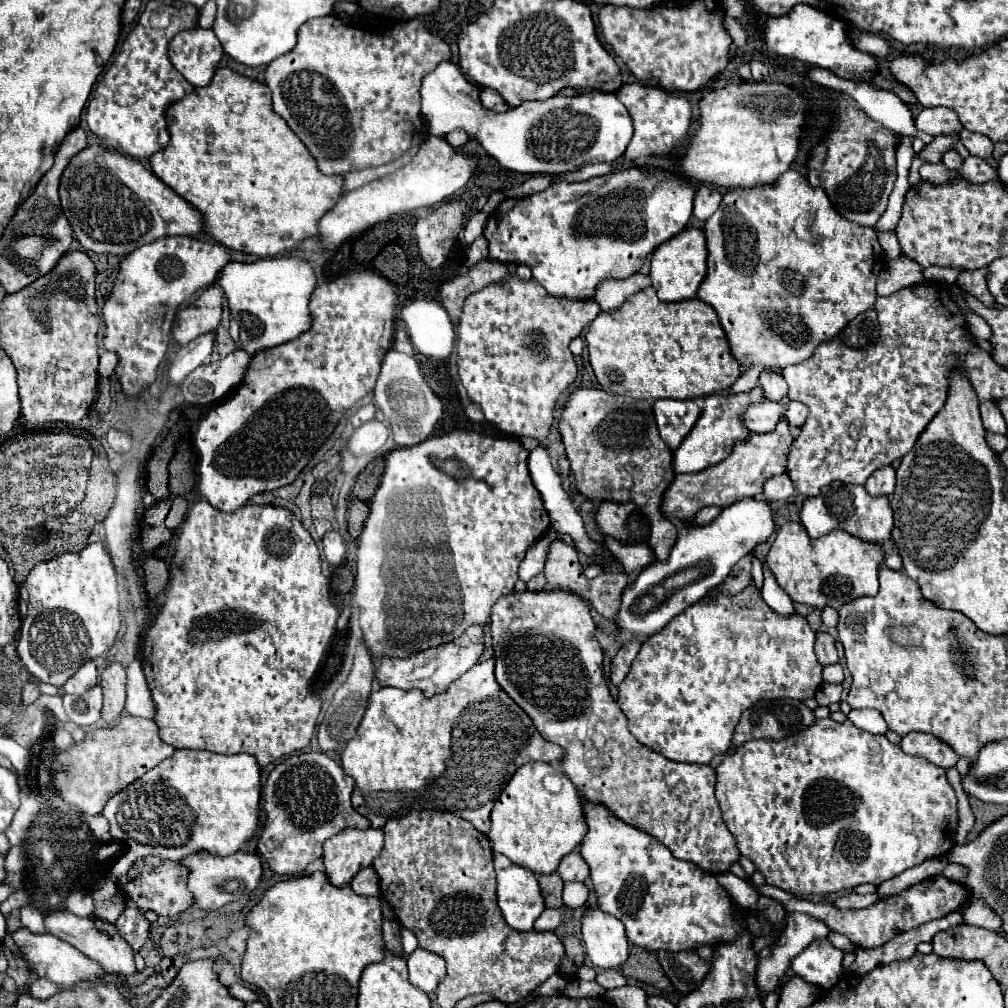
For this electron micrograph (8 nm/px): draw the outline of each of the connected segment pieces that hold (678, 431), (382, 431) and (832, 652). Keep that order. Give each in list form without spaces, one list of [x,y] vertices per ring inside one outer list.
[[[658,400],[654,404],[660,436],[666,440],[670,450],[676,450],[680,446],[682,438],[686,438],[694,422],[700,418],[700,412],[702,410],[694,400]]]
[[[374,418],[354,430],[354,434],[348,440],[348,450],[354,456],[364,456],[364,454],[376,452],[378,448],[384,446],[384,442],[388,440],[388,434],[390,434],[388,424]]]
[[[826,632],[816,634],[816,656],[822,666],[838,662],[838,652],[834,646],[834,638],[830,634],[826,634]]]

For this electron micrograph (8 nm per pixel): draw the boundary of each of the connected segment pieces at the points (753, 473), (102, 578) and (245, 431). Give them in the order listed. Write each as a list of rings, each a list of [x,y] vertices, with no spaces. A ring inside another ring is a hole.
[[[782,416],[776,430],[768,434],[752,434],[750,438],[746,438],[746,442],[736,442],[736,448],[718,466],[710,466],[696,474],[678,474],[664,494],[662,510],[688,522],[702,506],[726,508],[740,496],[762,494],[764,482],[768,478],[786,472],[786,454],[792,446],[792,440],[794,438],[790,434],[788,420]]]
[[[104,542],[36,564],[24,588],[28,598],[20,604],[22,640],[18,654],[32,676],[52,686],[64,686],[82,662],[94,660],[114,644],[120,630],[118,580]]]
[[[352,271],[341,274],[328,284],[322,284],[314,290],[312,298],[310,298],[310,310],[312,310],[312,330],[308,330],[306,334],[302,334],[300,338],[296,338],[294,342],[286,342],[282,346],[264,350],[260,354],[256,354],[248,366],[248,372],[244,376],[244,380],[240,382],[240,386],[236,388],[234,394],[230,394],[226,400],[222,400],[220,404],[216,404],[210,412],[208,412],[196,426],[196,432],[192,434],[190,442],[192,448],[196,452],[196,488],[198,492],[218,510],[222,512],[234,512],[240,506],[244,506],[254,494],[262,494],[266,490],[274,490],[274,488],[282,488],[288,486],[296,480],[296,476],[302,472],[302,468],[308,464],[308,460],[312,458],[312,454],[326,442],[326,438],[332,434],[332,430],[336,428],[338,420],[344,416],[344,412],[354,406],[358,400],[362,400],[366,394],[370,394],[374,390],[376,378],[380,374],[380,364],[384,354],[390,350],[392,346],[392,338],[394,338],[394,322],[398,316],[398,294],[394,290],[394,284],[382,275],[370,271]]]

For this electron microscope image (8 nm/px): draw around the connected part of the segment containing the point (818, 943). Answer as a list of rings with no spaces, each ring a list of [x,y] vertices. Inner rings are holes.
[[[822,938],[814,940],[792,960],[792,970],[806,982],[830,988],[838,982],[842,974],[842,958],[844,950],[830,946],[830,940]]]

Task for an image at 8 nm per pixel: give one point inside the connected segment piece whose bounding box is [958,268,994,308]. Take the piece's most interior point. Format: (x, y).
(974, 283)

